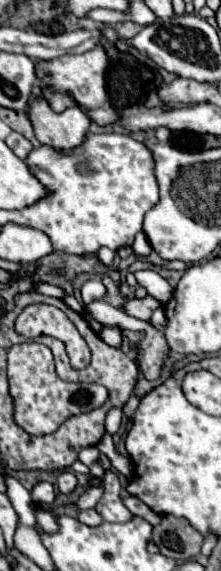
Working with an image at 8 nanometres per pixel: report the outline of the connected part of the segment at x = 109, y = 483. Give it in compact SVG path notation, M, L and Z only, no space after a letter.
M105 471L102 484L104 492L99 504L97 504L97 512L101 514L101 518L107 520L107 522L125 522L125 520L129 520L129 516L133 516L133 514L123 506L121 498L119 498L121 484L119 484L117 474Z

